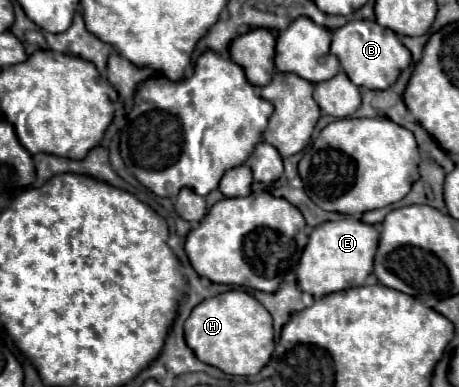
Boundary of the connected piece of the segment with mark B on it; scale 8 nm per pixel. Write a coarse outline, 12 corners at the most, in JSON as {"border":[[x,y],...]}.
{"border":[[372,20],[334,30],[330,52],[356,86],[390,88],[412,60]]}

